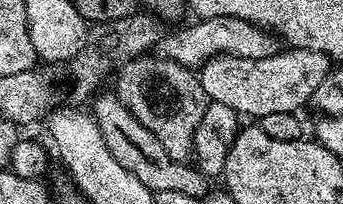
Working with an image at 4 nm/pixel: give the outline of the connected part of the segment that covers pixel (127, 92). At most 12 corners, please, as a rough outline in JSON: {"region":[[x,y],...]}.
{"region":[[160,54],[117,68],[115,95],[171,158],[188,161],[211,102]]}

